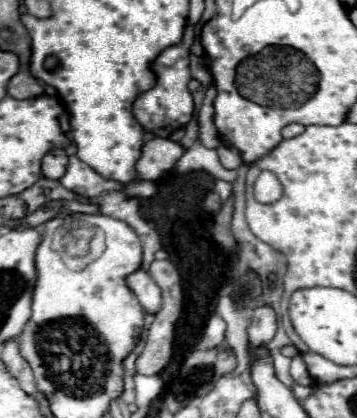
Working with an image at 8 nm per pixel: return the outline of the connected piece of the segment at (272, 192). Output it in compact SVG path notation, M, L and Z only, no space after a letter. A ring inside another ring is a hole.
M272 174L272 178L258 178L254 184L254 196L262 204L276 202L282 196L282 184L278 184L278 180L274 180L274 174Z

